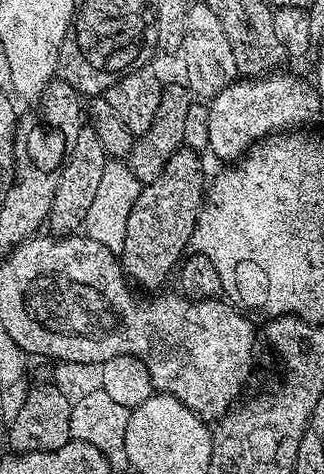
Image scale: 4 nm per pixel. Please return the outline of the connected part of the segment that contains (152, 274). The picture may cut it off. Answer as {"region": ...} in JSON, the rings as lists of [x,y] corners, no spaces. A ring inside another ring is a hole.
{"region":[[[177,150],[157,179],[142,185],[135,205],[131,207],[131,216],[127,216],[127,237],[119,252],[121,269],[134,287],[142,286],[145,292],[160,291],[164,287],[161,285],[178,269],[197,226],[197,215],[207,198],[207,178],[205,182],[201,158],[198,151]]]}

